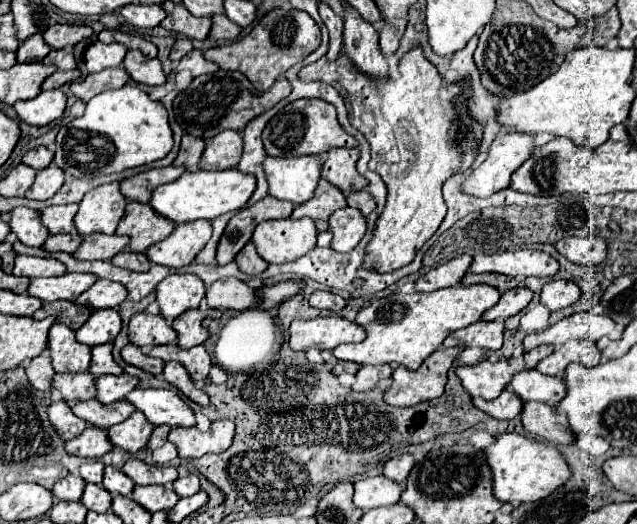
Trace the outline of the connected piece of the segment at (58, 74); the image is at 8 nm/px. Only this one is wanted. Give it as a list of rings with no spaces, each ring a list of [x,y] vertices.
[[[56,70],[52,76],[48,76],[42,84],[42,90],[54,90],[54,88],[62,88],[64,84],[68,82],[74,82],[80,78],[80,70],[70,70],[70,72],[64,72],[64,70]]]

